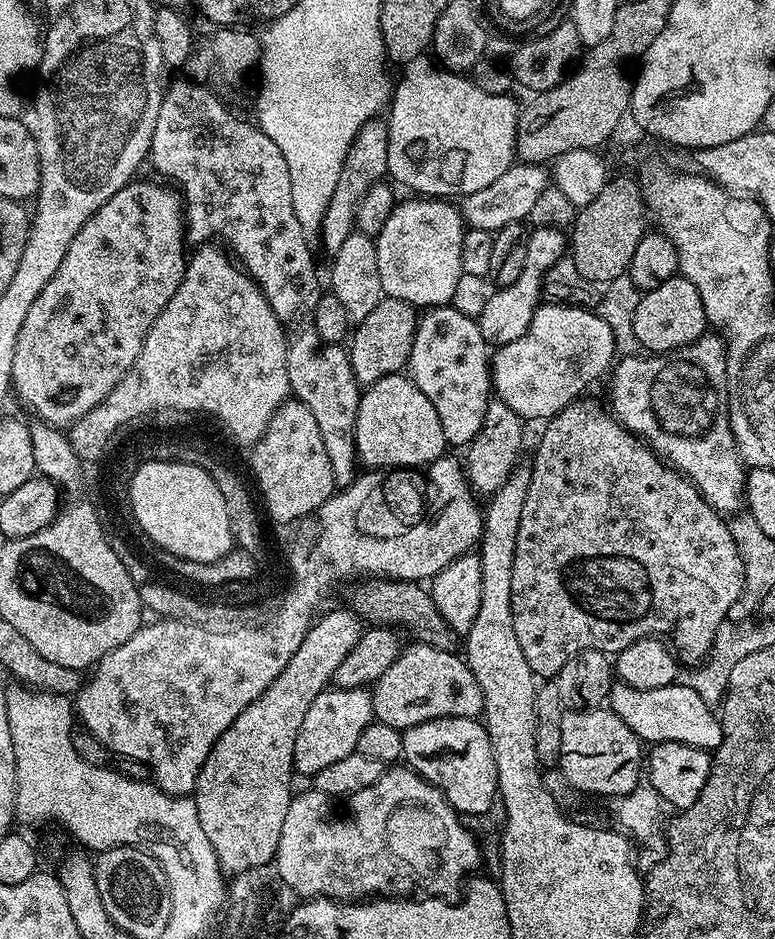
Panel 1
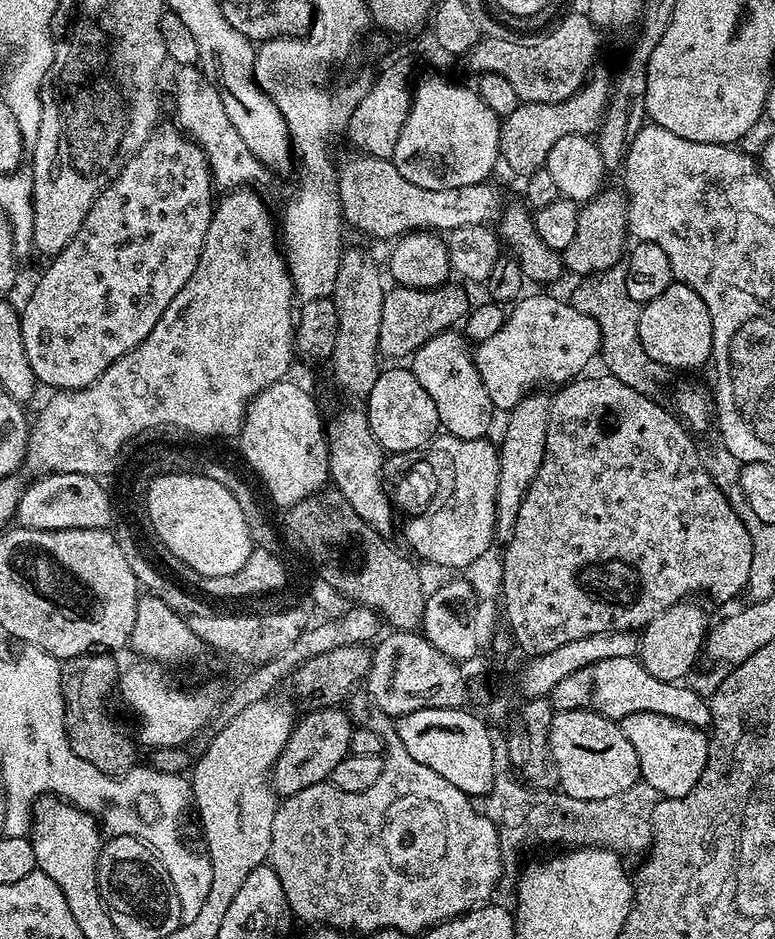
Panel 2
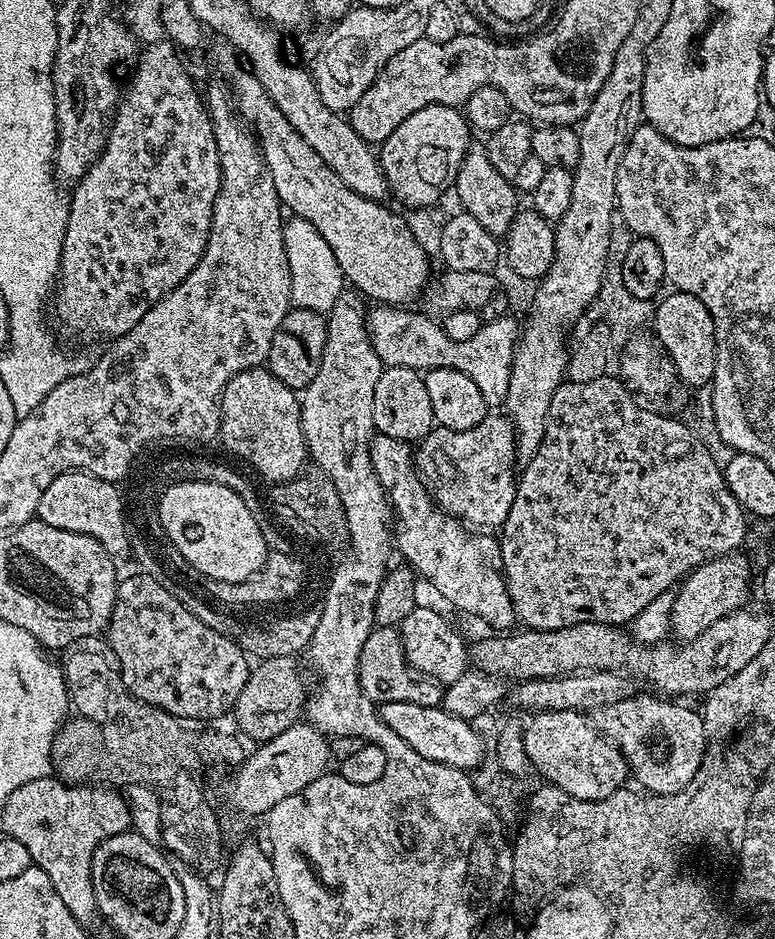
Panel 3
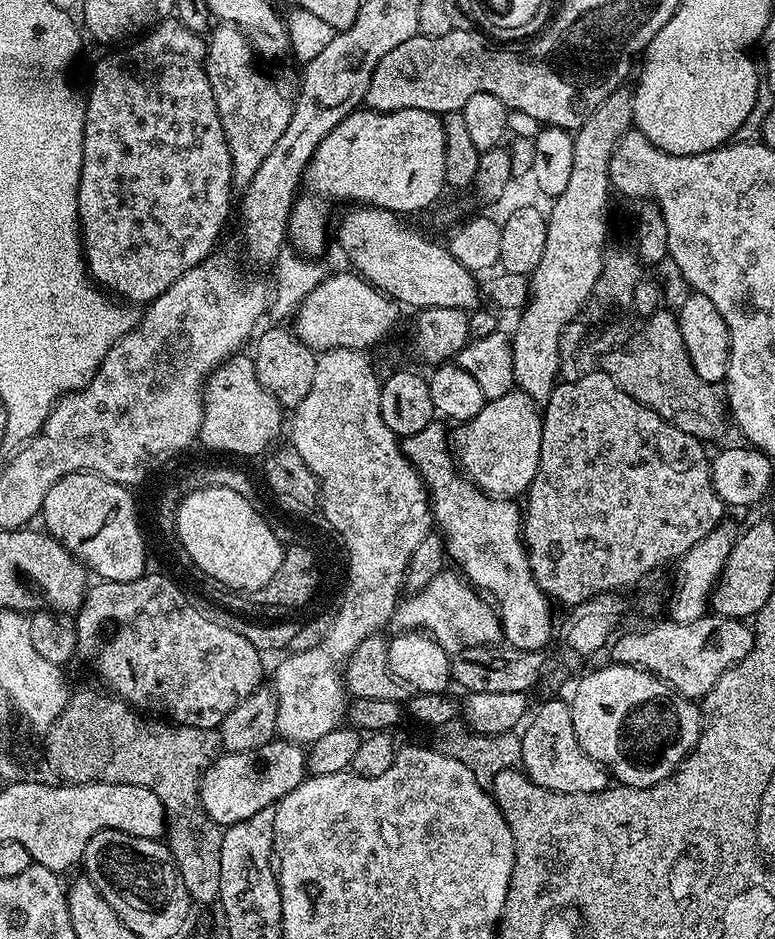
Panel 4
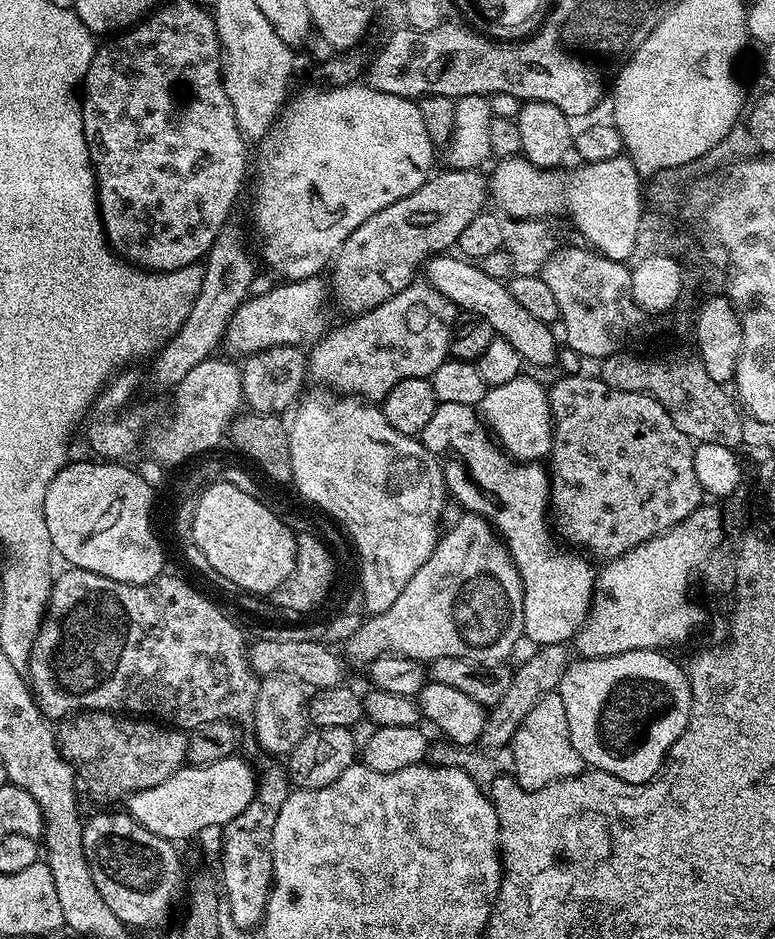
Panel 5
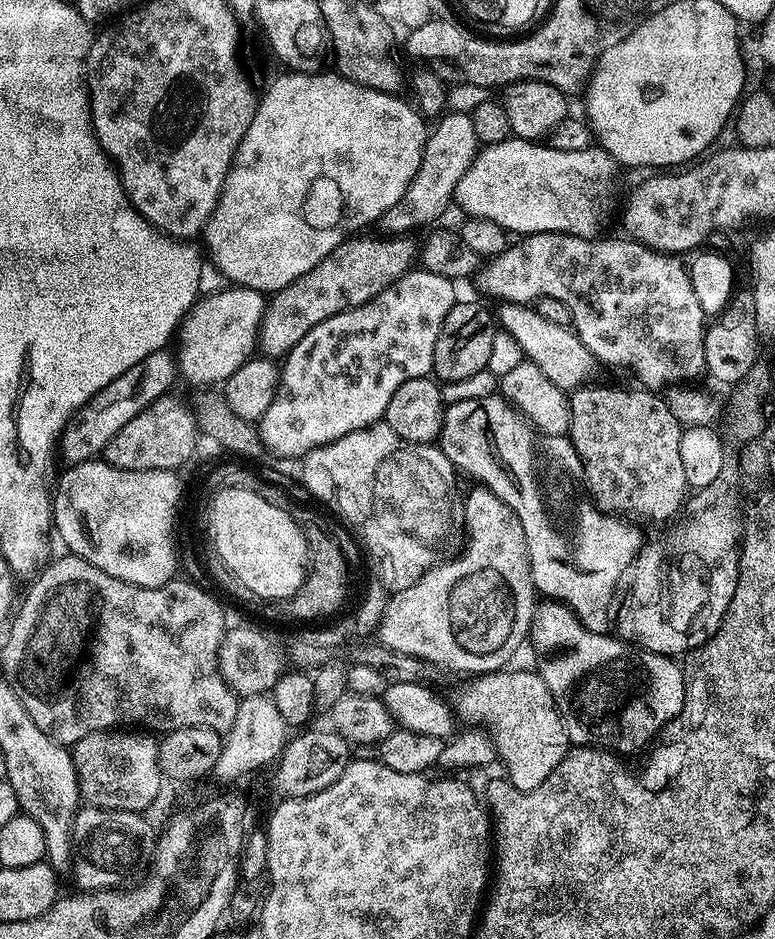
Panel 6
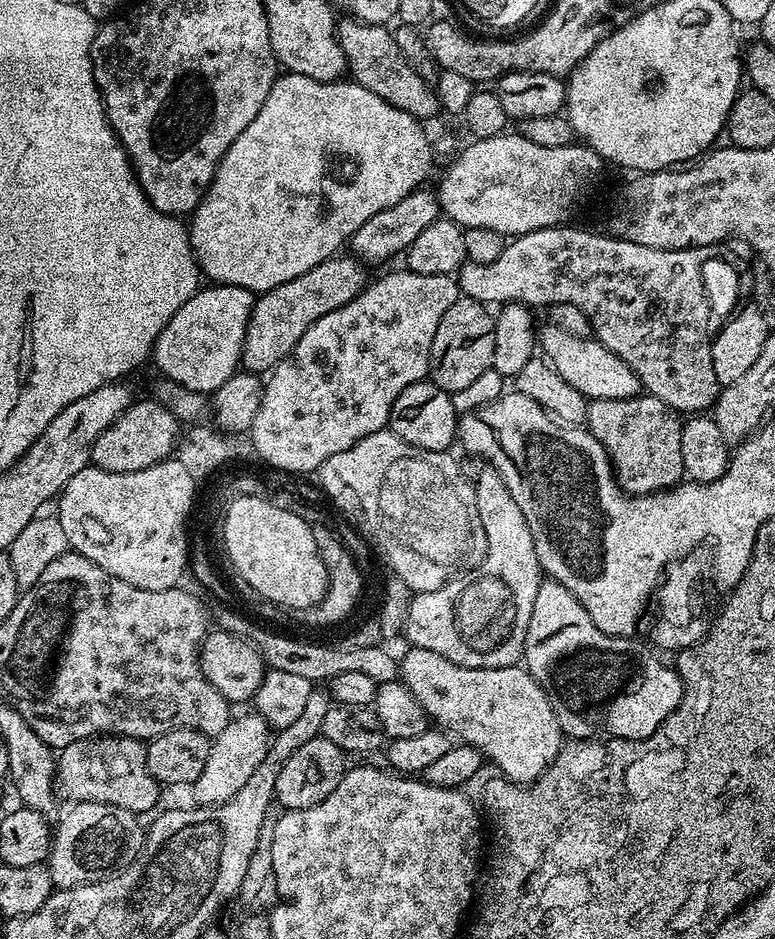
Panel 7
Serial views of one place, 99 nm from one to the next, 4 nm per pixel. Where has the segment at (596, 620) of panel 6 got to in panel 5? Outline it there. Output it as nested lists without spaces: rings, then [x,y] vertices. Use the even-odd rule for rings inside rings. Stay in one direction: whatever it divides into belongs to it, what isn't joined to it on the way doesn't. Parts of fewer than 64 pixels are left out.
[[[446,402],[445,404],[437,403],[430,422],[426,422],[426,426],[418,437],[420,443],[426,446],[426,450],[430,450],[436,455],[436,459],[440,462],[440,469],[444,471],[444,485],[447,486],[451,499],[456,499],[458,503],[464,507],[463,511],[468,514],[475,514],[484,517],[489,521],[496,533],[500,537],[503,545],[507,548],[508,553],[512,555],[514,566],[518,570],[518,574],[522,580],[522,590],[524,597],[522,598],[522,614],[524,615],[524,636],[533,640],[533,645],[543,646],[545,644],[564,644],[571,641],[576,633],[580,631],[580,627],[584,624],[592,606],[592,594],[596,587],[597,569],[592,568],[593,561],[585,558],[579,551],[563,552],[558,545],[552,541],[554,537],[553,529],[550,527],[550,476],[547,471],[540,469],[541,465],[536,462],[517,462],[496,443],[491,431],[486,427],[483,419],[478,415],[476,408],[470,406],[458,406],[458,402]]]

